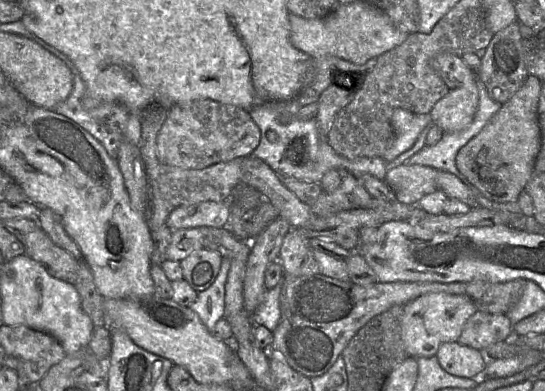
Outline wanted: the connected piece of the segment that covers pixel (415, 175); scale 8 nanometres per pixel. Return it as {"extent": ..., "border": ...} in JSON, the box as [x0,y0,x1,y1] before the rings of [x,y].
{"extent":[383,165,438,205],"border":[[[398,165],[390,169],[383,180],[400,203],[417,205],[427,194],[438,190],[436,169],[420,165]]]}

